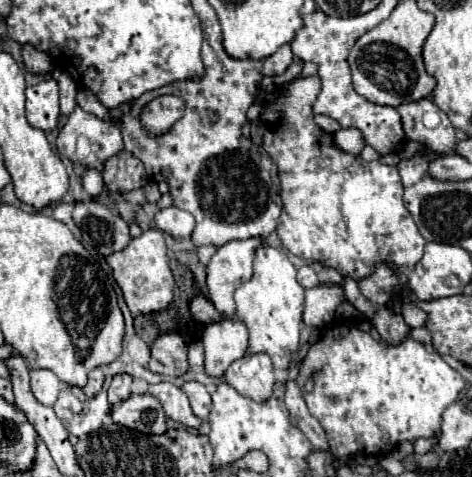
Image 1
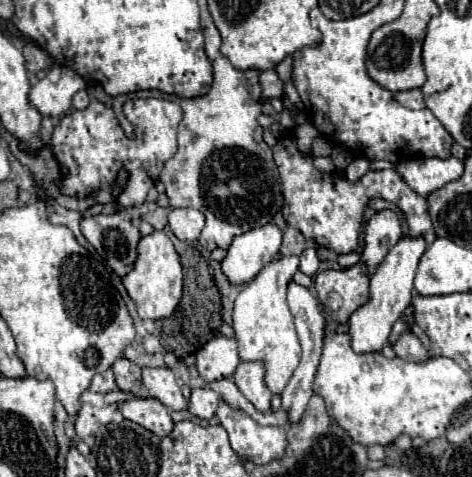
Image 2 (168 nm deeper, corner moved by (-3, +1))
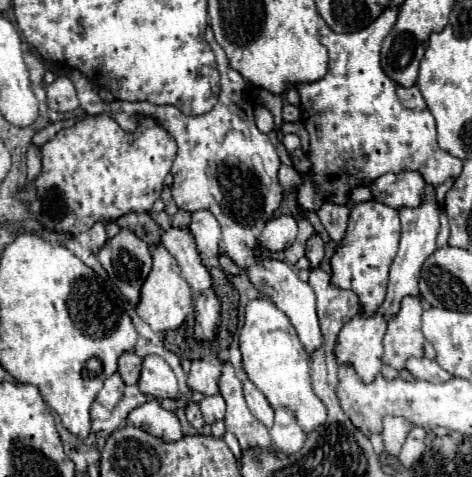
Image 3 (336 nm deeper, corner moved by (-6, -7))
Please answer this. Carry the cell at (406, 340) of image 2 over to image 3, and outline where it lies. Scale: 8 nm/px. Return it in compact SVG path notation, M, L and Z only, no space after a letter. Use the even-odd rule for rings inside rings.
M410 358L406 364L408 372L416 378L416 380L428 380L428 382L444 382L454 378L450 372L446 372L444 368L440 368L440 364L436 360L428 360L428 358Z

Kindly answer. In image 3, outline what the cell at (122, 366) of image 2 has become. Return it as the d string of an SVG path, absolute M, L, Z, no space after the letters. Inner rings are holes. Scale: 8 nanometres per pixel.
M124 352L118 360L120 376L126 384L136 384L140 378L140 368L142 368L142 358L136 352Z

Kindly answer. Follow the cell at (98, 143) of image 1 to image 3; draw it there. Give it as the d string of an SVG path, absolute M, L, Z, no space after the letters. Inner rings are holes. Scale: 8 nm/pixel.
M108 114L88 116L70 128L62 128L42 146L42 172L32 184L18 190L16 198L28 206L46 230L80 234L96 222L114 222L128 212L152 210L154 200L160 198L164 176L170 172L174 158L176 142L154 118L140 118L138 128L134 132L126 132Z

